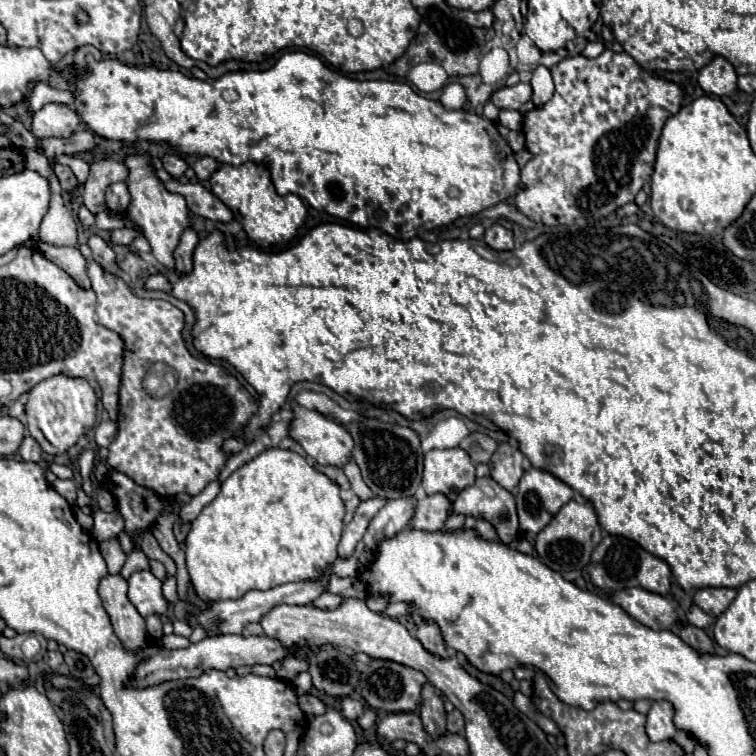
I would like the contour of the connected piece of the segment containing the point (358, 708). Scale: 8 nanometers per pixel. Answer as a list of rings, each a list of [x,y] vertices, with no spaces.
[[[344,698],[342,700],[342,714],[348,720],[360,718],[364,714],[364,702],[362,700],[356,700],[356,698]]]

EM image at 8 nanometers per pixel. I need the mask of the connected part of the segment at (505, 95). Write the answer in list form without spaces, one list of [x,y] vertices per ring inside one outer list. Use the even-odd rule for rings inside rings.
[[[518,82],[516,86],[510,88],[500,88],[492,94],[492,102],[498,108],[510,108],[510,110],[520,110],[520,106],[524,106],[530,100],[532,100],[532,86],[524,82]]]

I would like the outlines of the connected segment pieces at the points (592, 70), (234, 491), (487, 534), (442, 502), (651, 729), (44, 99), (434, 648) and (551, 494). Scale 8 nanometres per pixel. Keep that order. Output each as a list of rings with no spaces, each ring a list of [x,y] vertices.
[[[604,50],[598,58],[586,58],[582,54],[572,56],[572,58],[564,58],[562,62],[556,64],[556,68],[552,68],[552,78],[554,78],[554,86],[556,86],[552,100],[546,102],[544,106],[538,106],[532,112],[524,114],[524,128],[522,130],[524,130],[524,136],[526,136],[526,148],[534,154],[534,158],[522,168],[522,180],[524,180],[526,188],[516,194],[516,206],[530,220],[546,224],[546,226],[572,224],[576,218],[604,218],[604,216],[616,212],[620,206],[632,202],[636,198],[636,194],[640,192],[640,188],[650,180],[650,176],[654,172],[656,150],[658,150],[658,142],[660,142],[664,122],[684,106],[684,90],[682,90],[680,84],[664,80],[664,78],[658,78],[658,76],[650,74],[648,70],[640,68],[632,60],[632,56],[628,56],[626,52],[616,54],[612,50]]]
[[[270,448],[266,452],[262,452],[260,456],[256,456],[252,462],[244,464],[242,468],[238,468],[236,472],[232,472],[224,482],[222,488],[218,492],[218,496],[214,498],[212,504],[204,506],[204,510],[198,514],[196,520],[192,520],[190,532],[186,536],[186,568],[192,580],[192,586],[198,594],[200,600],[206,602],[216,602],[216,600],[238,600],[242,598],[248,590],[270,590],[274,586],[280,584],[288,584],[288,582],[304,582],[304,580],[320,580],[320,576],[324,576],[326,568],[338,558],[336,548],[340,542],[340,534],[342,534],[342,518],[344,518],[344,502],[340,500],[338,494],[338,486],[324,476],[322,472],[314,470],[314,466],[308,464],[308,460],[292,450],[282,450],[282,448]]]
[[[480,518],[480,520],[478,520],[476,530],[480,532],[480,536],[484,536],[484,538],[488,538],[488,540],[496,540],[496,538],[498,538],[498,534],[496,534],[494,526],[492,526],[488,520],[484,520],[484,518]]]
[[[444,494],[422,496],[416,504],[416,516],[412,518],[412,528],[426,532],[442,530],[450,514],[452,514],[452,502]]]
[[[658,700],[652,704],[648,716],[646,716],[646,734],[652,742],[672,740],[676,734],[674,724],[674,706],[666,700]]]
[[[42,80],[36,84],[32,96],[30,96],[30,102],[28,102],[28,108],[30,112],[36,112],[40,110],[44,104],[48,102],[62,102],[62,104],[72,104],[74,100],[74,94],[70,90],[62,90],[62,88],[56,88],[52,86],[48,80]]]
[[[420,622],[416,638],[422,642],[422,646],[430,654],[434,654],[438,658],[448,658],[448,652],[444,648],[444,642],[440,640],[440,630],[436,628],[436,624],[432,624],[432,622]]]
[[[528,470],[516,492],[520,532],[526,540],[534,540],[556,512],[574,498],[574,490],[544,470]]]

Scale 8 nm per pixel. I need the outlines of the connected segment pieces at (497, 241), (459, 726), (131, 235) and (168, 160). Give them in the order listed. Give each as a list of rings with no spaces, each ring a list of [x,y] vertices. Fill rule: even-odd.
[[[492,224],[490,228],[486,228],[484,242],[494,250],[512,250],[514,248],[512,232],[506,230],[502,224]]]
[[[458,710],[448,714],[448,732],[450,734],[462,734],[464,732],[464,716]]]
[[[124,226],[124,228],[120,228],[120,230],[112,230],[112,242],[114,242],[114,244],[130,244],[130,242],[132,242],[136,236],[140,236],[140,234],[142,234],[142,230]]]
[[[166,154],[166,156],[162,158],[162,162],[164,162],[164,168],[166,168],[174,178],[182,176],[184,170],[188,168],[188,164],[186,164],[180,156],[176,156],[176,154]]]

